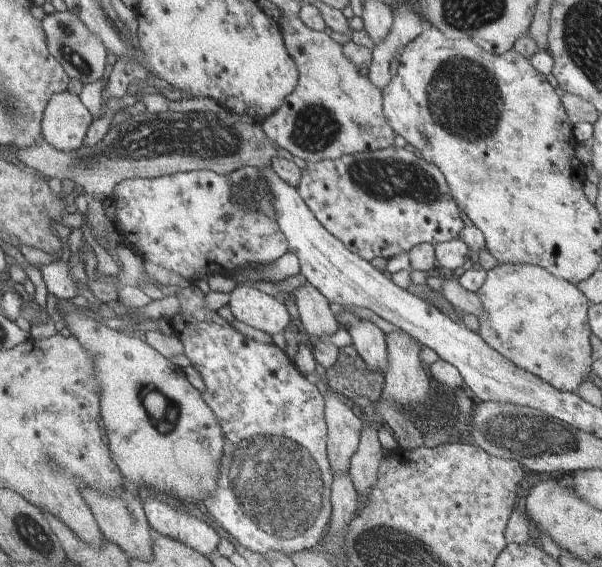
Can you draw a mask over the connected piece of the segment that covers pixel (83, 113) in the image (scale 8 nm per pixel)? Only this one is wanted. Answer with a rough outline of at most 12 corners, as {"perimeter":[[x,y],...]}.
{"perimeter":[[57,93],[45,108],[43,139],[79,150],[93,117],[79,96]]}

